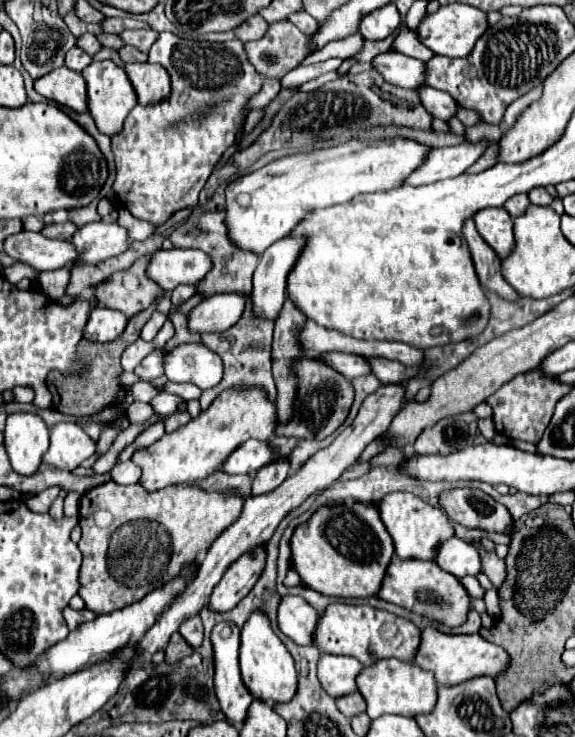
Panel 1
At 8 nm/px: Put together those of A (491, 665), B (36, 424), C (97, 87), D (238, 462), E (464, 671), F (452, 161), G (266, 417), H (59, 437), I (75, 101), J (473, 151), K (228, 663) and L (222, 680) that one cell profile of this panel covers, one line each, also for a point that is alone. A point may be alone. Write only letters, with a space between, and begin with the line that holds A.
A E
B
C
D
F J
G
H
I
K L

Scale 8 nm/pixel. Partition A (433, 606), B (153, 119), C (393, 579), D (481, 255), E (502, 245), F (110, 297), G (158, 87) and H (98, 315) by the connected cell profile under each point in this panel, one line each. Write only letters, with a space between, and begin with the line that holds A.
A C
B
D
E
F
G
H

